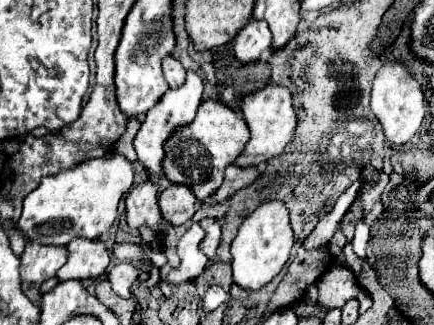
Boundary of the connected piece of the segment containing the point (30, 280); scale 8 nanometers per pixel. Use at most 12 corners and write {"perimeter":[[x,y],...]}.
{"perimeter":[[27,242],[21,286],[39,302],[39,286],[67,262],[65,246]]}

